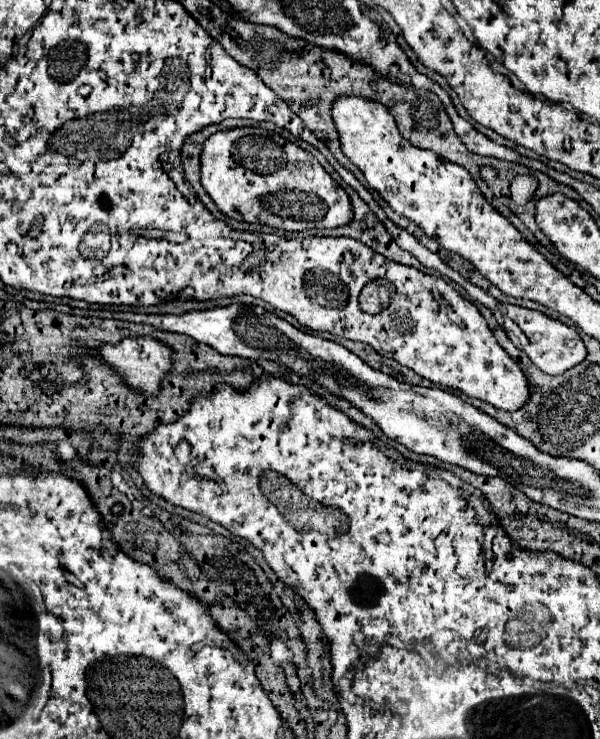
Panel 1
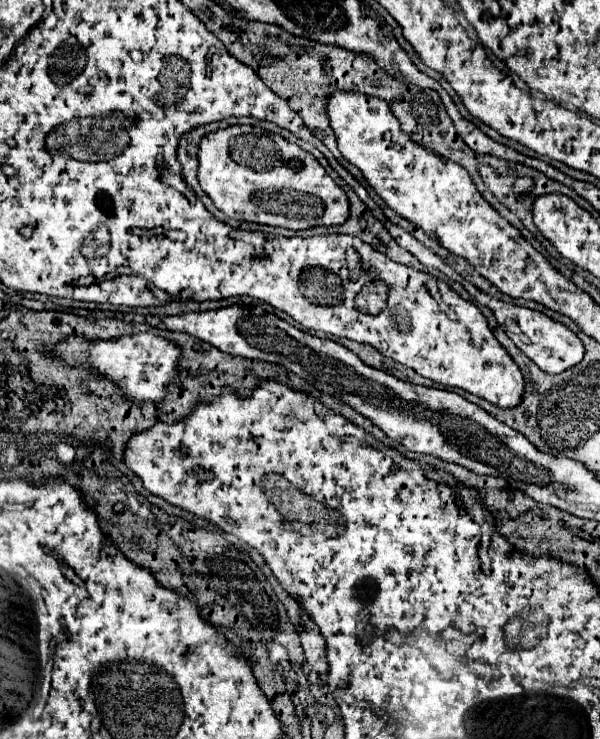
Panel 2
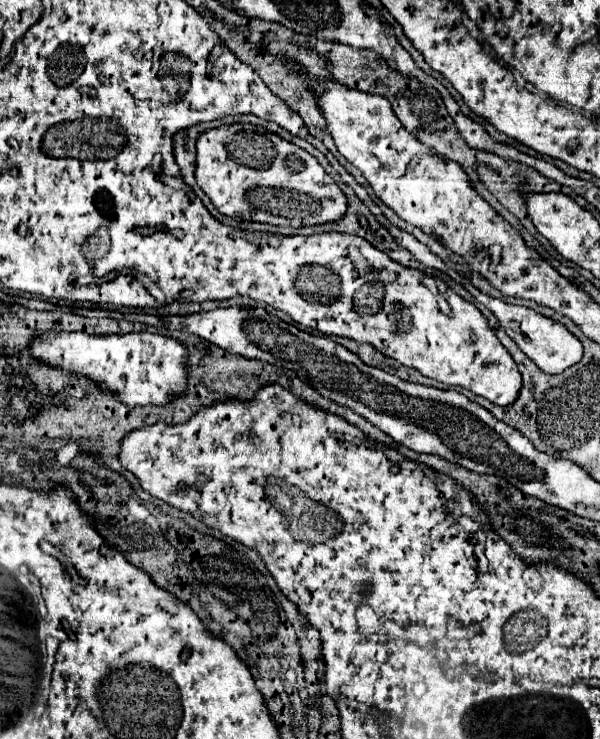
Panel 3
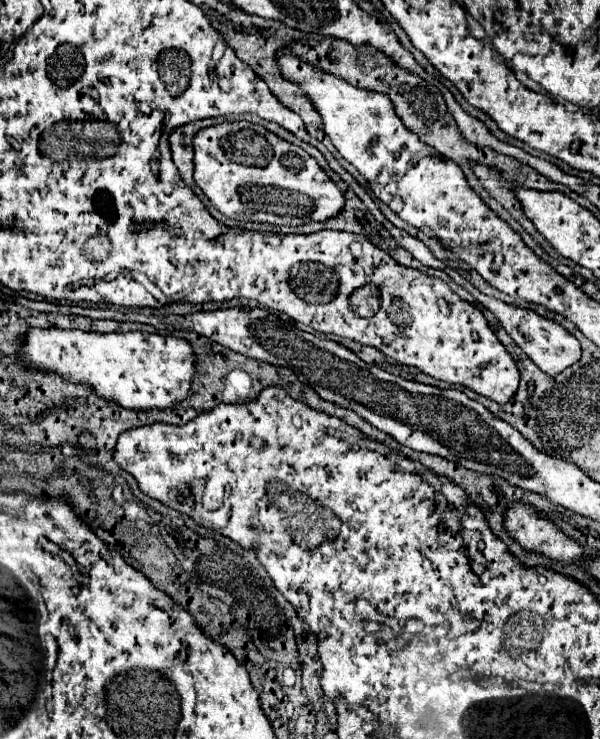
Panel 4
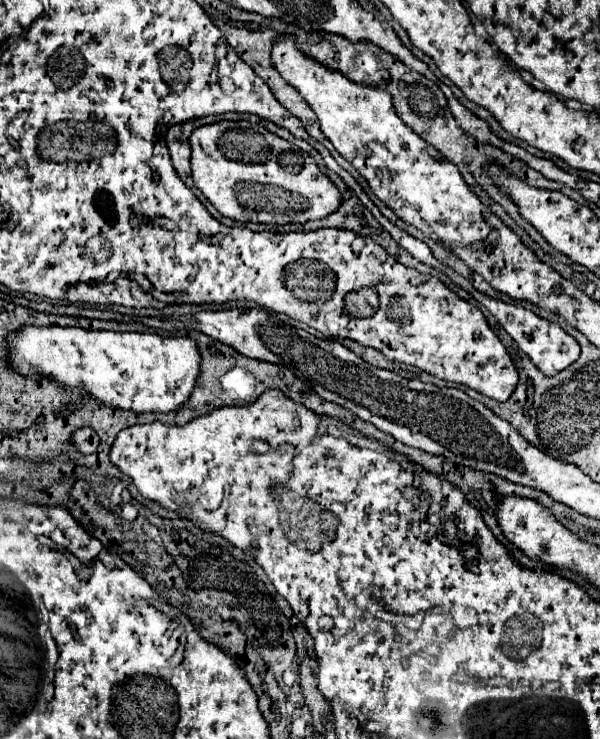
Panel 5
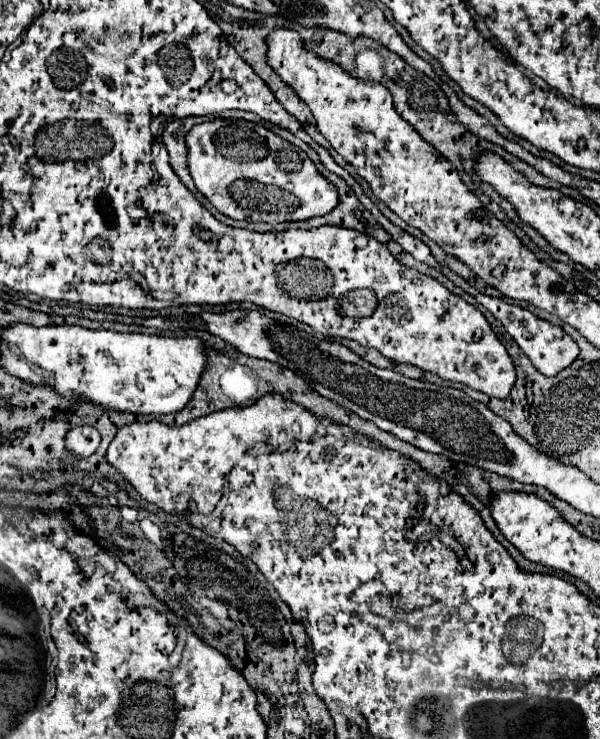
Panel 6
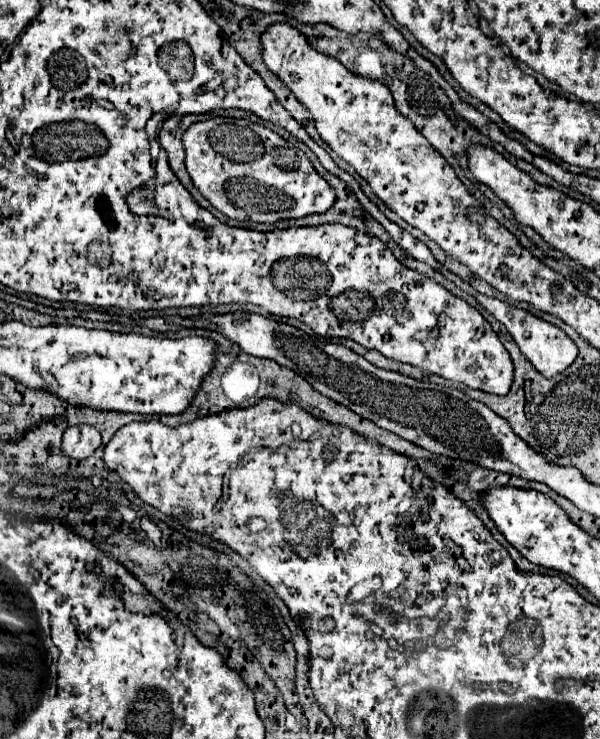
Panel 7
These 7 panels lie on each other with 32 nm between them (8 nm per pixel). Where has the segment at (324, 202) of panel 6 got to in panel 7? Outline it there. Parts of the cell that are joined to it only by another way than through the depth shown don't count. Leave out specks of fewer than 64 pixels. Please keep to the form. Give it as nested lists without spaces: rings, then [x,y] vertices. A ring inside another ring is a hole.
[[[214,116],[202,122],[194,122],[182,136],[182,146],[186,154],[186,170],[196,186],[196,190],[222,214],[232,220],[246,222],[278,222],[284,218],[302,218],[314,212],[326,212],[336,196],[330,184],[314,170],[312,162],[306,154],[294,144],[280,138],[276,132],[262,124],[254,124],[250,120],[226,120],[222,116]]]

